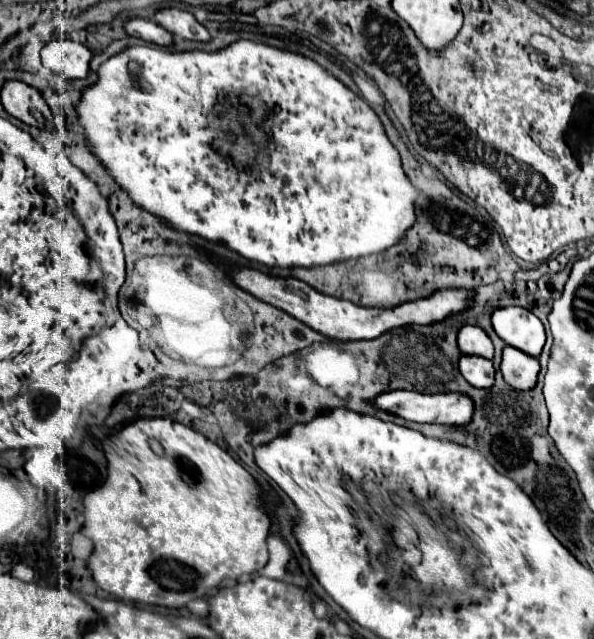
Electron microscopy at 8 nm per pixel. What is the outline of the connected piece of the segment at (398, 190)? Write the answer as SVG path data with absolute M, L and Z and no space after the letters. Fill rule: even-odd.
M244 39L240 43L228 45L226 51L222 49L222 51L212 54L200 50L176 52L160 47L134 45L116 54L116 57L108 59L108 63L104 63L100 67L98 83L88 87L82 93L82 101L76 105L76 111L78 111L78 121L90 141L90 149L104 163L104 167L118 181L118 185L132 197L132 201L136 201L140 207L154 213L156 217L168 221L178 231L194 233L208 241L220 241L220 243L228 245L230 249L238 251L244 259L258 261L268 267L328 265L328 263L336 263L336 261L354 259L360 255L382 253L388 247L396 245L400 241L400 237L406 233L406 229L412 227L412 221L416 219L412 183L408 181L408 177L404 177L404 171L400 165L400 155L388 141L384 127L380 125L380 119L376 117L376 113L370 109L370 105L362 97L358 97L348 87L344 87L338 79L328 75L318 63L314 63L312 59L306 59L302 55L290 53L290 51L280 51L280 49L266 47L260 43L250 43ZM234 91L240 91L246 97L258 97L260 106L258 109L248 109L248 105L244 101L240 101L234 95ZM222 139L228 139L228 143L242 141L244 145L252 145L252 147L256 147L256 153L248 163L230 159L228 153L218 153L218 141L222 141Z

